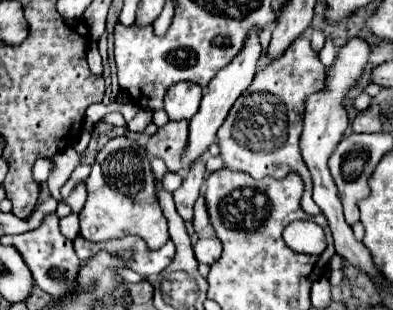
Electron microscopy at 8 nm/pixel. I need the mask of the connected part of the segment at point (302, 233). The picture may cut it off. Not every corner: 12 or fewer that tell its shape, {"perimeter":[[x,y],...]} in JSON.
{"perimeter":[[297,220],[283,238],[295,252],[319,255],[323,230],[313,220]]}

